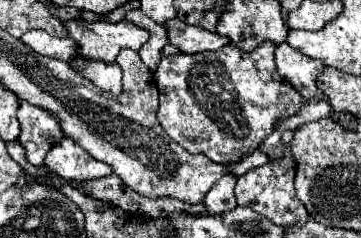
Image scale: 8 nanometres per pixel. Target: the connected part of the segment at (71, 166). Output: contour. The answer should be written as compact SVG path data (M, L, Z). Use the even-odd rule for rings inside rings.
M66 137L48 151L44 165L50 171L70 179L74 185L78 185L86 179L106 177L112 173L110 165L92 159L86 151L82 151L82 147L74 145L74 141L70 141Z

